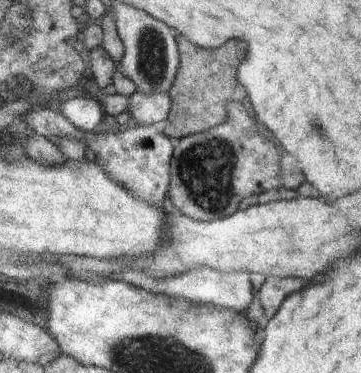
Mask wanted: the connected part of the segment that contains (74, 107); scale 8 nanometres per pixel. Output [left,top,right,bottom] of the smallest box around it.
[56,96,104,133]

